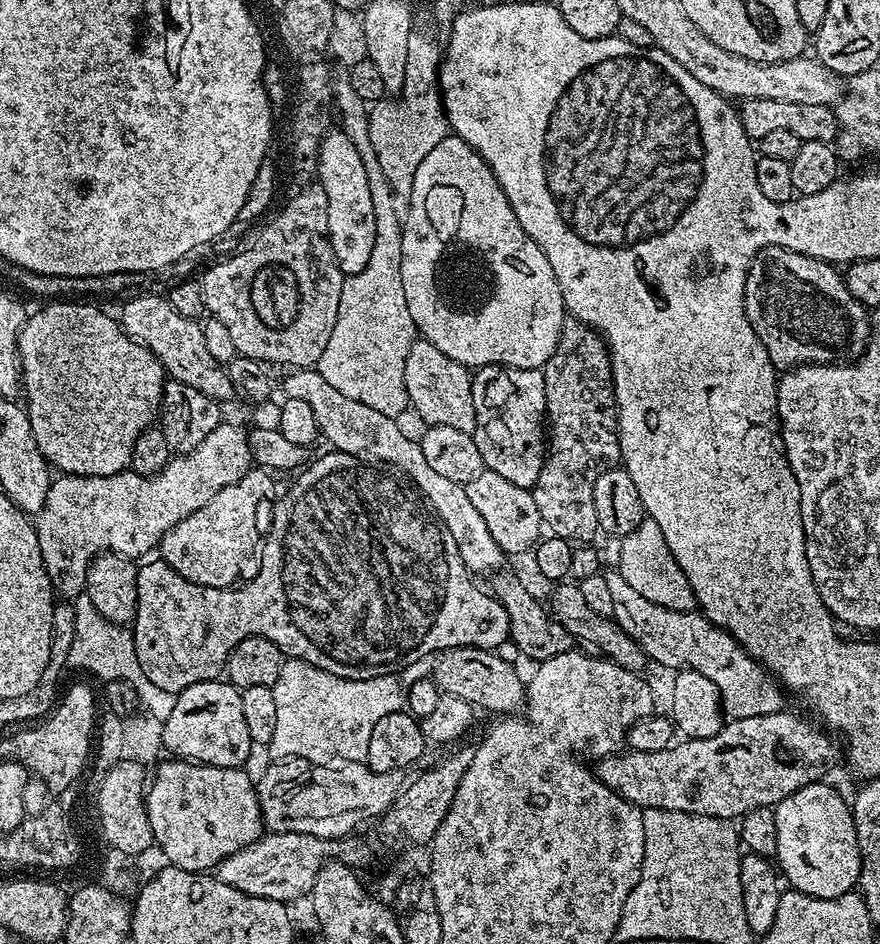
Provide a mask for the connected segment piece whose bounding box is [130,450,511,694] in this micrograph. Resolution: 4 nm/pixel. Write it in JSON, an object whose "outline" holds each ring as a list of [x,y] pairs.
{"outline":[[[328,450],[325,456],[318,457],[316,464],[315,460],[309,463],[296,478],[292,489],[277,502],[276,509],[272,512],[272,525],[269,528],[267,525],[266,535],[263,537],[260,549],[260,569],[253,580],[227,590],[204,588],[201,584],[195,584],[182,578],[182,574],[178,574],[165,560],[159,558],[149,559],[144,562],[149,562],[149,564],[141,563],[137,567],[138,602],[136,603],[136,616],[132,619],[130,631],[134,650],[138,654],[138,666],[142,666],[142,674],[146,674],[146,678],[150,678],[150,682],[154,682],[154,686],[158,686],[158,690],[166,690],[175,694],[186,690],[186,686],[194,686],[194,682],[217,679],[224,671],[224,663],[230,650],[234,650],[234,646],[238,646],[238,642],[242,642],[242,638],[250,638],[251,636],[270,638],[270,642],[274,642],[274,646],[283,650],[285,657],[305,660],[322,670],[330,670],[330,674],[338,674],[338,678],[350,678],[351,680],[365,680],[375,676],[391,675],[399,671],[400,666],[408,668],[411,664],[426,659],[431,652],[443,654],[449,648],[500,650],[503,649],[504,643],[506,645],[509,643],[511,626],[506,610],[492,594],[487,591],[484,593],[472,581],[475,580],[473,573],[469,572],[464,564],[449,530],[437,521],[437,516],[427,501],[411,483],[405,482],[399,475],[393,474],[375,463],[365,462],[356,456],[335,450]]]}

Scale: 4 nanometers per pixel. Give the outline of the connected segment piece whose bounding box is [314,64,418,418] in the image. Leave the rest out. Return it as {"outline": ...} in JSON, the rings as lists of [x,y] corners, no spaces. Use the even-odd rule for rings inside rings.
{"outline":[[[335,65],[329,73],[329,87],[332,104],[340,118],[340,130],[350,138],[365,167],[370,202],[374,202],[374,250],[370,253],[370,262],[366,262],[366,270],[345,276],[330,342],[326,342],[326,350],[322,350],[322,358],[314,368],[334,390],[346,394],[346,398],[354,398],[354,402],[362,402],[362,406],[370,406],[381,414],[400,418],[410,408],[406,394],[406,354],[410,354],[410,346],[418,339],[418,333],[402,287],[404,226],[401,213],[396,213],[398,197],[376,158],[369,132],[369,107],[352,87],[350,68]]]}

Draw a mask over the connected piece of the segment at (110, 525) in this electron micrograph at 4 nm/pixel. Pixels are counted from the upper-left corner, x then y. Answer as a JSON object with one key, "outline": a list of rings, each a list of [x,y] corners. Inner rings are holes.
{"outline":[[[221,422],[219,426],[210,434],[206,434],[206,442],[202,442],[202,446],[198,446],[194,450],[177,455],[169,460],[168,464],[158,474],[153,476],[139,476],[130,470],[125,470],[114,474],[113,476],[69,476],[60,474],[55,477],[50,486],[50,490],[46,494],[46,502],[42,506],[40,512],[35,513],[34,523],[36,525],[36,533],[38,534],[38,550],[42,550],[42,562],[46,566],[46,574],[50,578],[55,595],[60,598],[75,598],[85,591],[88,583],[88,570],[92,567],[92,560],[95,556],[99,556],[105,552],[116,552],[120,556],[129,558],[137,558],[136,556],[147,557],[148,551],[155,549],[160,543],[160,539],[164,537],[164,533],[171,530],[178,521],[186,518],[194,510],[198,510],[202,506],[206,506],[206,502],[210,502],[210,498],[214,498],[214,494],[218,494],[218,490],[222,490],[226,486],[230,486],[234,482],[238,482],[238,478],[245,476],[253,467],[252,446],[250,436],[247,431],[243,432],[236,424],[228,424]]]}

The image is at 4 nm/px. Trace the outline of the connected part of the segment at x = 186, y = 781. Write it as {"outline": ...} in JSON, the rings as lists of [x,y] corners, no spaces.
{"outline":[[[168,758],[156,768],[144,805],[155,847],[173,868],[207,873],[230,854],[250,846],[265,831],[256,784],[244,768],[211,768]]]}

